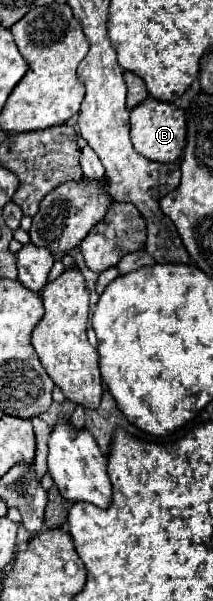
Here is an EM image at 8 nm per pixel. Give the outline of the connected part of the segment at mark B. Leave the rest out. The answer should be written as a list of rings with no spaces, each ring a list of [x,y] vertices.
[[[147,98],[131,110],[131,142],[139,154],[155,162],[175,162],[185,148],[185,114],[171,102]]]

